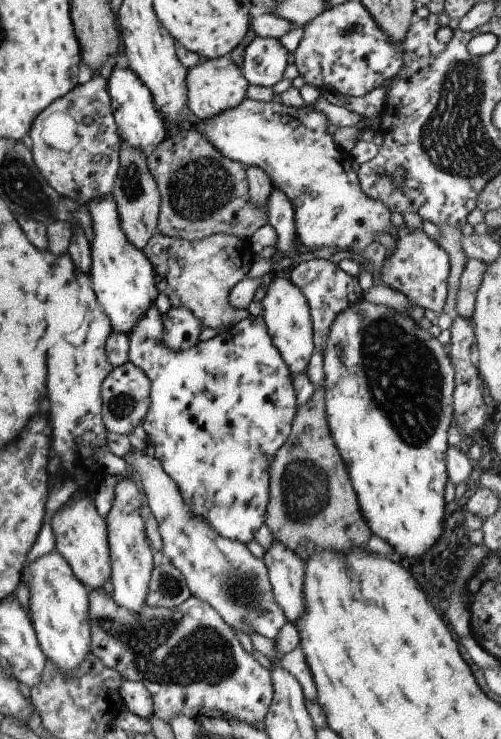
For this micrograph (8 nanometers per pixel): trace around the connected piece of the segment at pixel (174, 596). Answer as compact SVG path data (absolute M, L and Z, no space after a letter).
M167 559L163 560L159 566L153 566L150 588L148 590L145 604L151 607L176 608L176 606L186 602L191 595L182 572Z

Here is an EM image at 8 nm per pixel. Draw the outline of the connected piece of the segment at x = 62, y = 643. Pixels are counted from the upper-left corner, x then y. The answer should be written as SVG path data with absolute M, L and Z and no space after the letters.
M55 548L26 564L22 580L30 590L30 620L40 648L58 670L72 674L86 660L86 656L92 653L88 588L78 580L70 564Z

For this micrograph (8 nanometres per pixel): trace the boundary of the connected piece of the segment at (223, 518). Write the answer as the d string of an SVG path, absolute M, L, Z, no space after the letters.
M152 304L148 308L148 312L136 322L136 326L132 328L132 332L129 335L129 361L134 366L141 368L146 373L148 380L150 380L150 406L146 416L144 416L144 420L142 420L142 428L146 432L148 443L154 445L155 457L160 460L164 472L180 488L180 494L182 494L184 502L188 502L198 516L206 518L204 522L208 522L216 530L216 534L247 544L255 538L258 529L266 520L266 509L270 500L270 464L272 464L274 456L278 454L286 440L289 439L292 423L296 416L298 398L293 385L294 376L288 370L286 362L282 360L282 354L278 352L278 348L272 344L272 336L268 332L262 316L250 315L234 324L226 332L222 332L206 341L198 341L198 344L194 348L190 348L190 350L178 350L178 352L170 350L164 344L164 328L162 328L161 316L162 314L160 314L156 304Z

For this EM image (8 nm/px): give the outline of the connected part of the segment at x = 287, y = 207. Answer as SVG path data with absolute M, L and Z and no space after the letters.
M272 186L268 204L266 204L269 224L274 227L278 234L278 242L275 248L278 248L282 254L290 254L294 252L296 244L295 231L295 212L292 202L288 200L288 196Z

